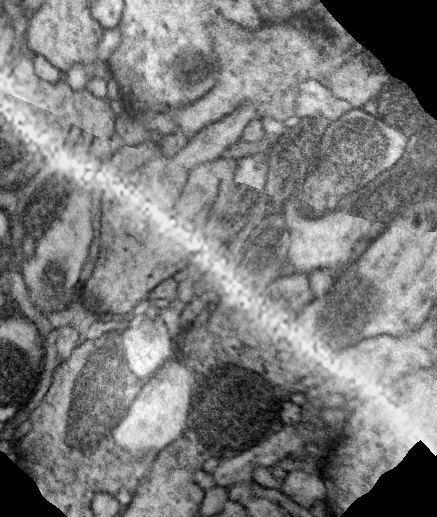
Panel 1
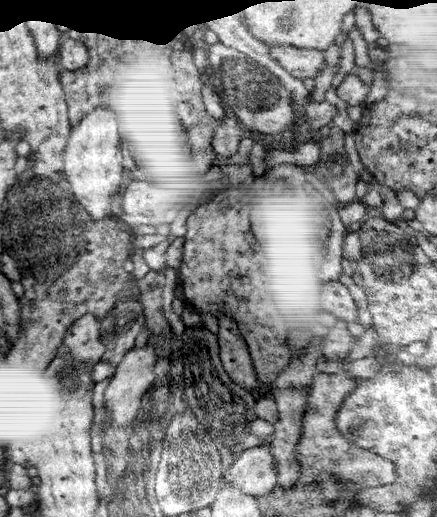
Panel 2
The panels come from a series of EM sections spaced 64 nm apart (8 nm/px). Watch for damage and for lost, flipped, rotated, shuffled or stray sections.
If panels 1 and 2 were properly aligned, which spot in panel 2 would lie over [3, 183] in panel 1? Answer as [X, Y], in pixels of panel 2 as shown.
[357, 226]

